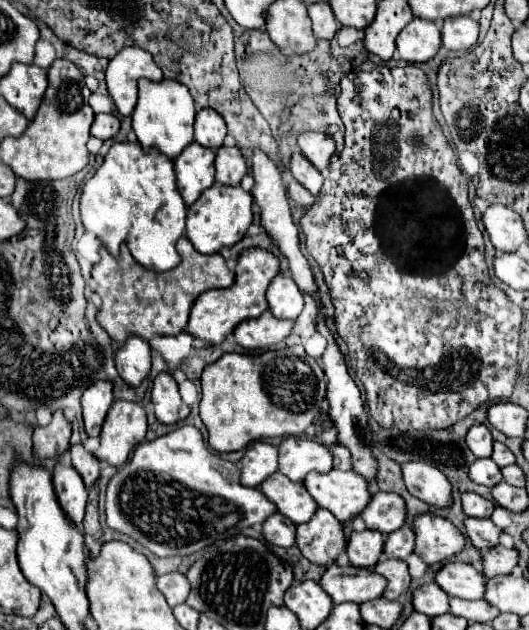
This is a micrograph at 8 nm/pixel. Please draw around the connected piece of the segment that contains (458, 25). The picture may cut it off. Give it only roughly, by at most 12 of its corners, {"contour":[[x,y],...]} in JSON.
{"contour":[[446,18],[442,46],[468,50],[478,40],[478,22]]}

